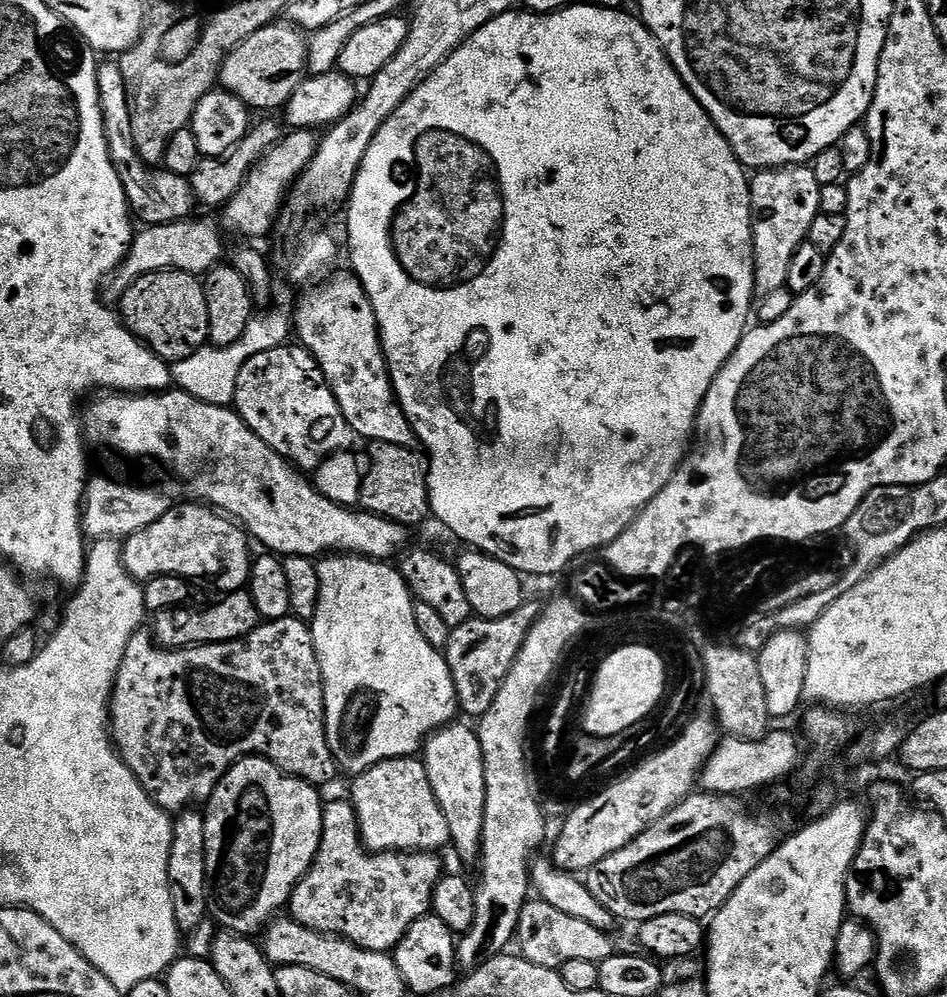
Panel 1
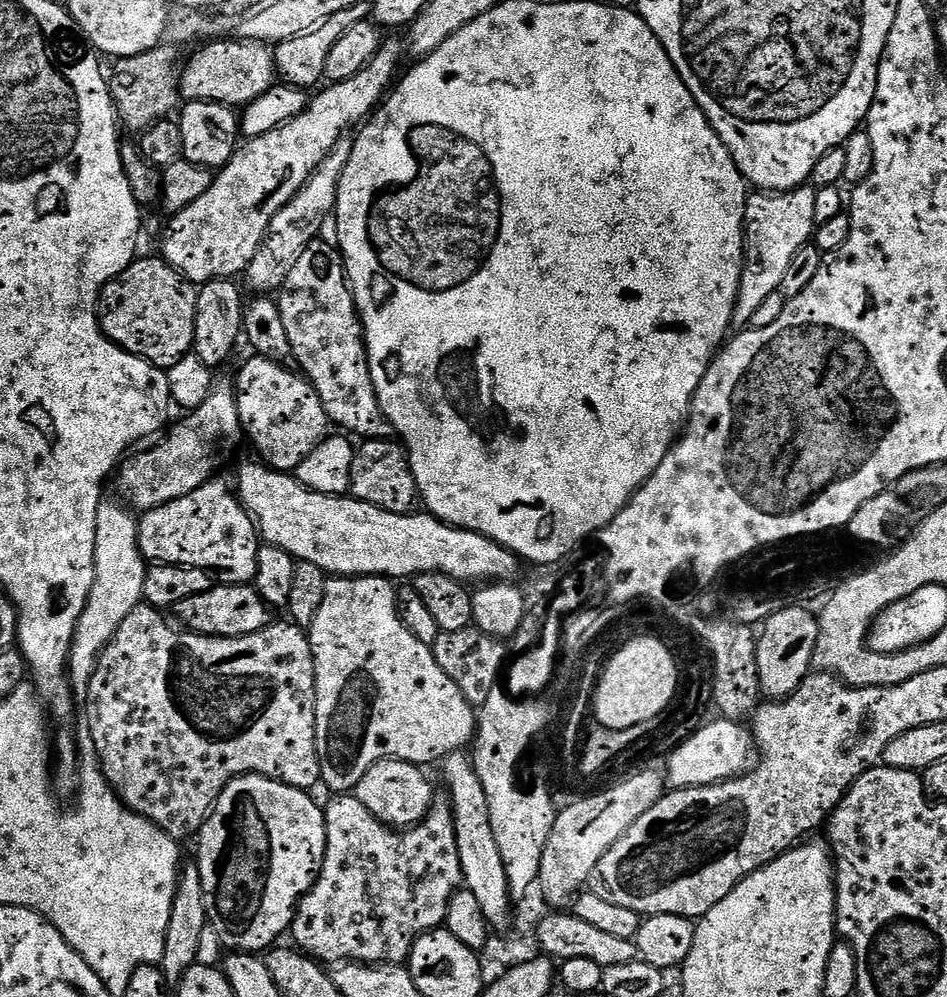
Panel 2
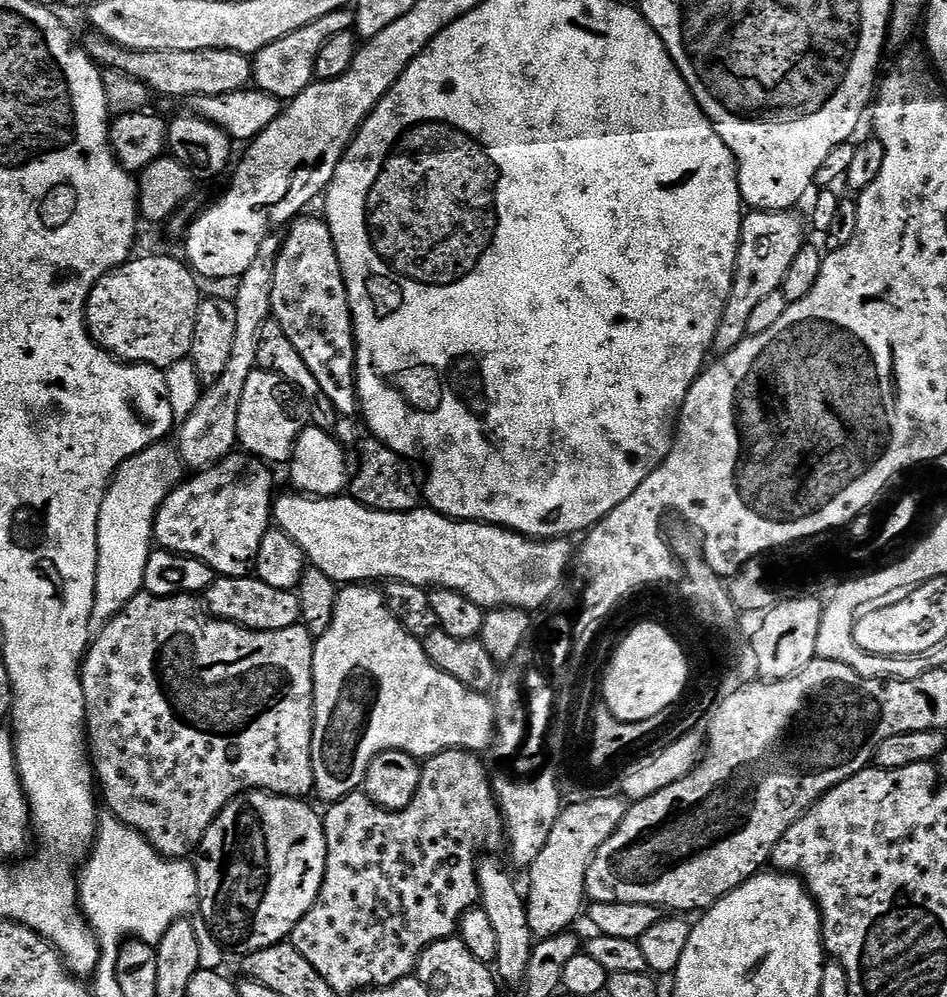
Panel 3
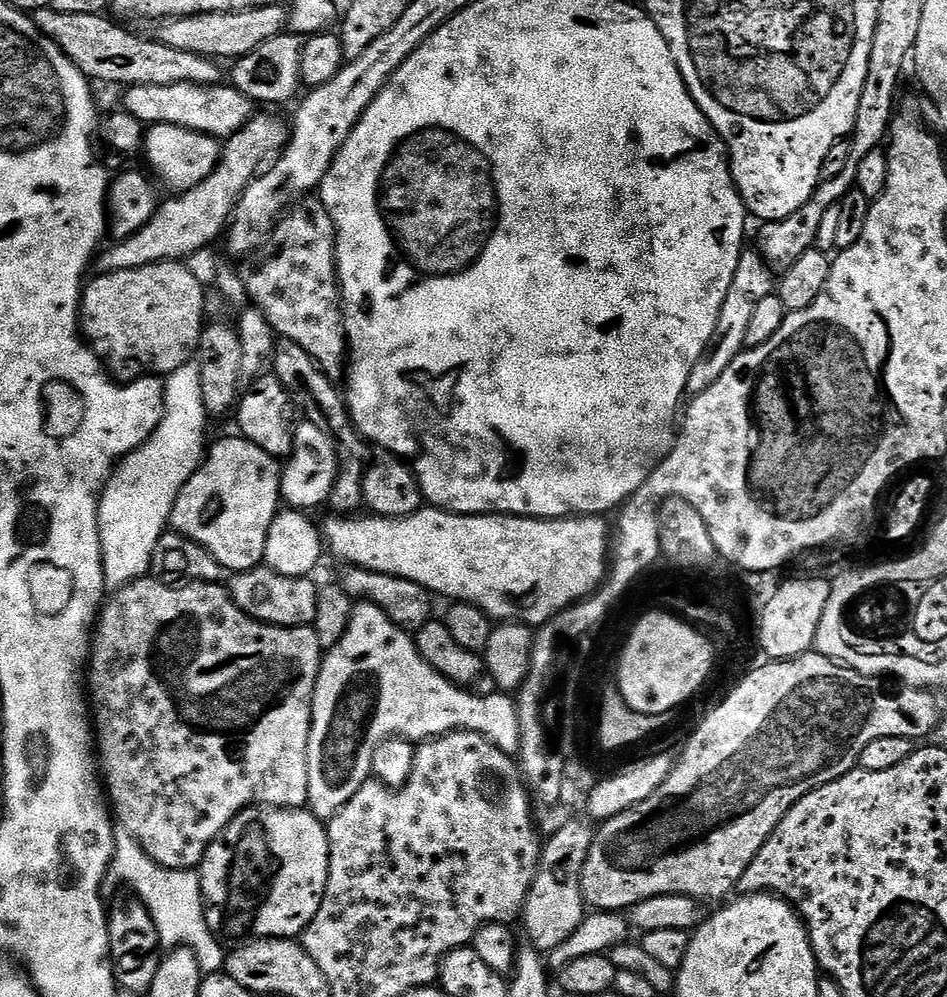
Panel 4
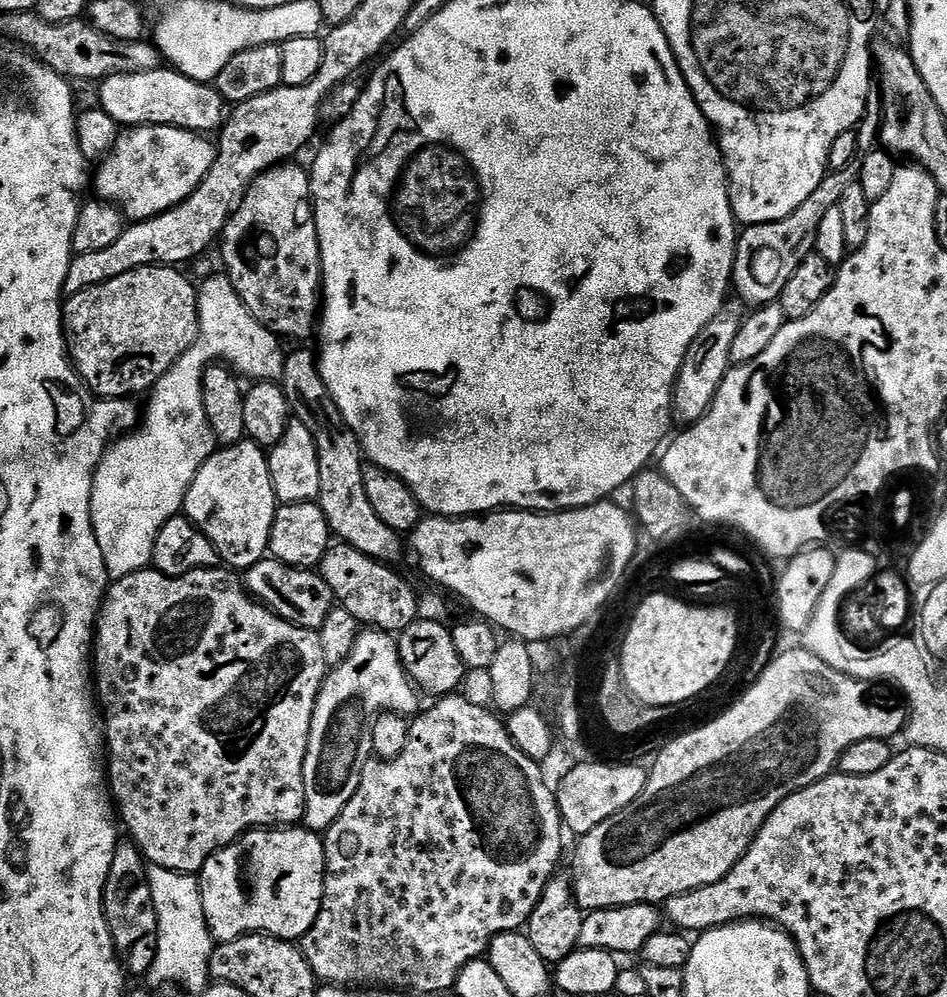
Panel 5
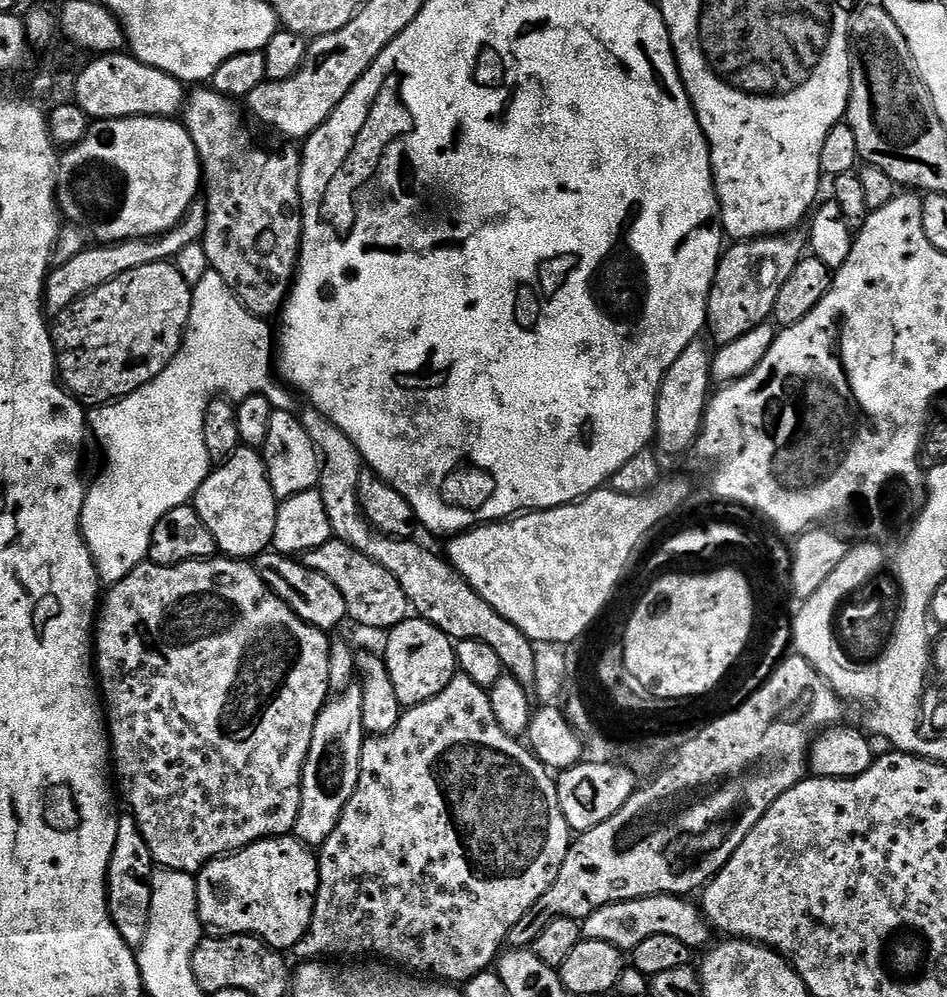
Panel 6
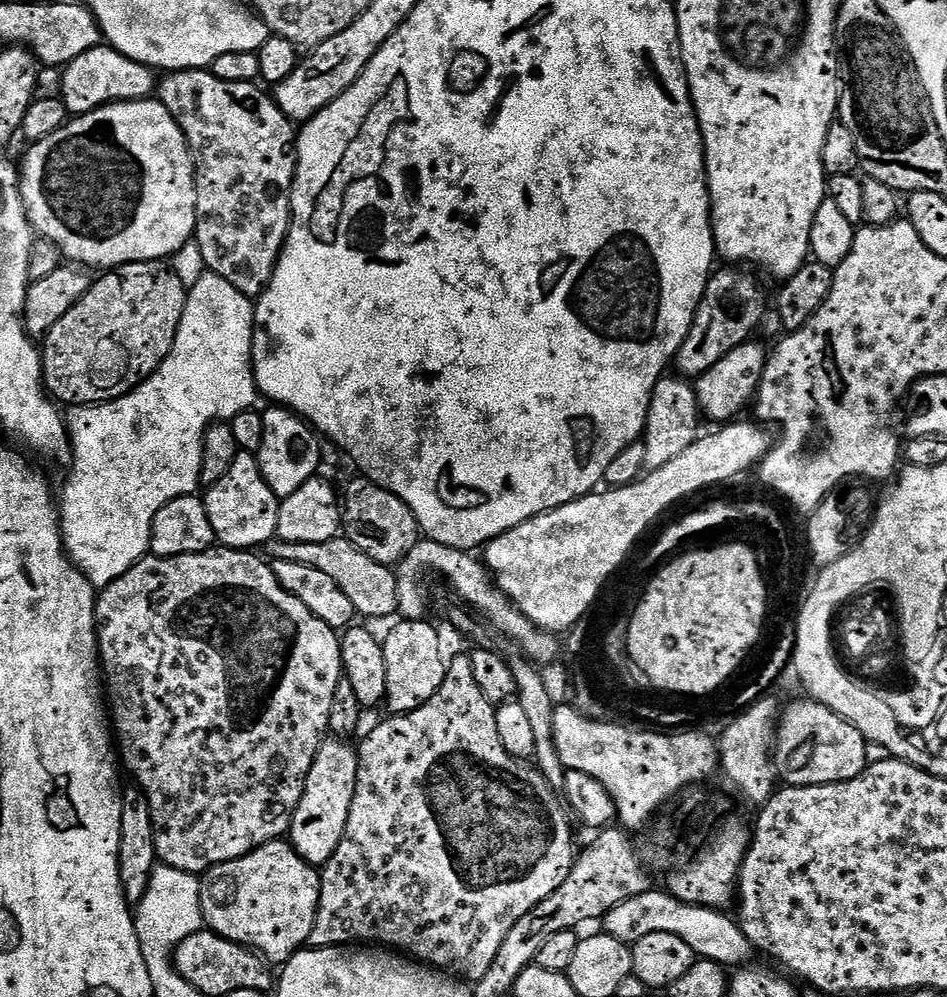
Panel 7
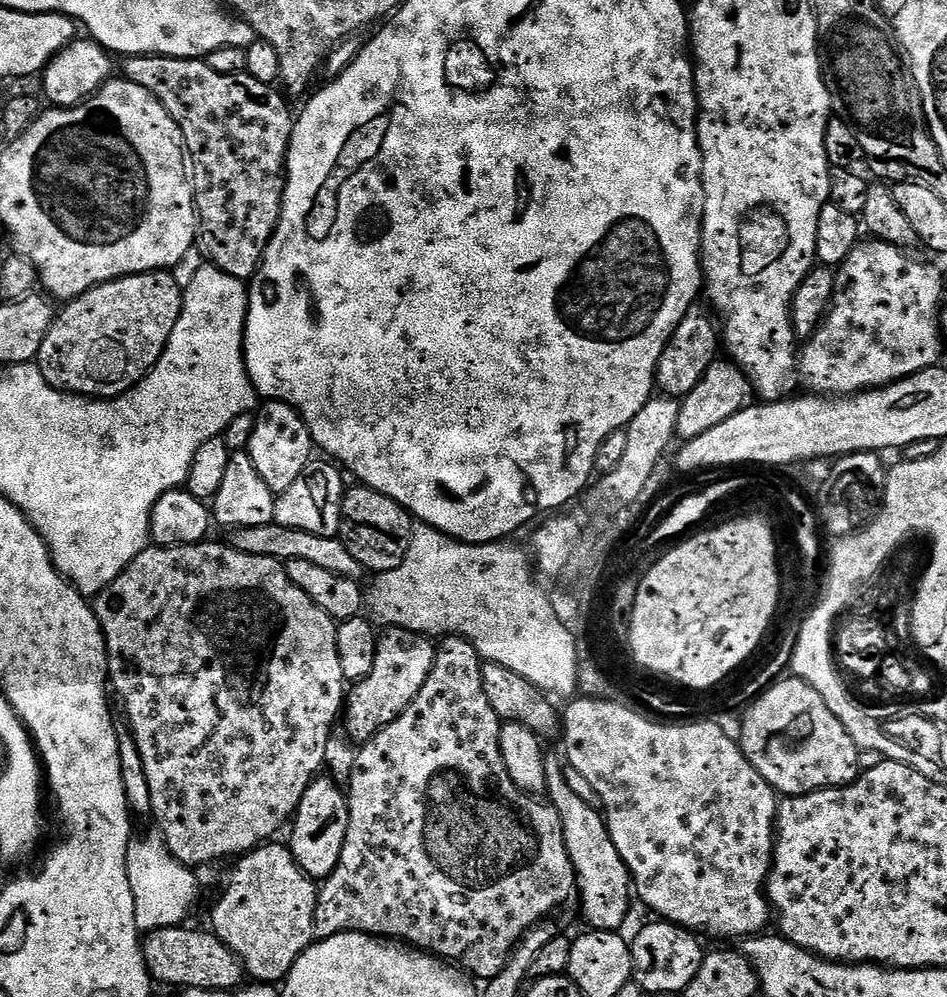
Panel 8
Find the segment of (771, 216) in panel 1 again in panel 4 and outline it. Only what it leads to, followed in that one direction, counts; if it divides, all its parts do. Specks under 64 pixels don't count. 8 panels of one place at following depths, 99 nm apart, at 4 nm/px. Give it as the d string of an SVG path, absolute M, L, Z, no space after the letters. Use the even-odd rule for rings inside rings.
M745 250L740 255L738 270L734 270L734 282L730 282L730 290L726 293L726 302L722 302L722 314L718 314L718 326L714 330L714 338L706 346L702 358L694 362L694 370L690 370L688 392L695 394L714 386L726 366L734 362L734 358L744 351L746 342L746 329L750 326L750 318L754 314L754 306L762 302L762 298L773 295L774 292L773 269L765 262L764 257L756 250Z

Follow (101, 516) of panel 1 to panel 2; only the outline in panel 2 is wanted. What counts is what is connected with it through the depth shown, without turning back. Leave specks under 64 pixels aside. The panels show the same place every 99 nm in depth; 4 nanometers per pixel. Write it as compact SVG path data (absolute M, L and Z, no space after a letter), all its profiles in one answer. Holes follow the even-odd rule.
M217 379L206 402L191 409L185 416L188 417L181 424L171 425L172 433L170 428L161 444L156 444L153 448L141 447L121 463L115 477L116 484L125 496L123 499L133 509L157 508L174 502L174 498L182 498L198 490L198 486L219 473L216 471L227 462L228 456L239 450L240 440L245 439L244 427L240 424L238 414L236 385L231 379Z

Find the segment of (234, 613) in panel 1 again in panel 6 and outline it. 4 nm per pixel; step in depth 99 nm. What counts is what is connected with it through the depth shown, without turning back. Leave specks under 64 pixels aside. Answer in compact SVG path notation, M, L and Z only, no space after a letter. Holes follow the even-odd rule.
M269 550L261 552L259 556L255 557L254 563L262 582L266 582L269 590L278 598L282 598L282 602L286 602L286 606L290 606L290 610L294 610L294 614L298 614L298 618L302 618L310 626L331 633L332 628L336 628L340 623L348 620L346 598L342 598L342 593L336 589L334 582L330 582L330 578L310 570L299 559Z

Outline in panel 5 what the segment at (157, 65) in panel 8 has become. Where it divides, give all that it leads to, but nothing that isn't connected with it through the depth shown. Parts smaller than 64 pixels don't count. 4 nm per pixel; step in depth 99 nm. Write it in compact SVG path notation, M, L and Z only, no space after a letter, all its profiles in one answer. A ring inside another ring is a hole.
M281 162L267 168L249 186L240 207L234 209L220 234L218 249L224 259L223 271L230 278L246 310L275 336L292 340L313 339L322 312L322 254L318 242L316 214L312 206L312 181L296 162Z

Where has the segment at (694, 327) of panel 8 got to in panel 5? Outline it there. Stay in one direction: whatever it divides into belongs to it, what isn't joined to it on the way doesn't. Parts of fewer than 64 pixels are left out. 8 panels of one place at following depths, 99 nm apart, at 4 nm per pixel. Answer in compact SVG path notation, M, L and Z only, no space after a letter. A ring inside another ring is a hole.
M855 167L844 168L840 172L829 171L818 190L814 190L814 194L810 194L810 198L806 198L806 202L802 202L802 206L798 206L792 216L769 224L753 224L739 233L732 288L745 305L763 306L779 301L782 290L786 290L786 282L790 282L794 270L802 266L802 258L815 252L818 225L822 223L822 218L829 210L838 207L842 194L846 194L846 190L850 190L850 186L857 183L857 180L858 172Z

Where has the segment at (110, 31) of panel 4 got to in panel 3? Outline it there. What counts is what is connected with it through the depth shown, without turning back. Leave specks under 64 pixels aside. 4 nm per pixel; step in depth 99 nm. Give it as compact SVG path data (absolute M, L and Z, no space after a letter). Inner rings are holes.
M91 34L83 37L84 49L88 51L88 57L97 65L105 69L113 68L122 74L130 74L138 78L153 93L160 96L217 96L218 94L230 94L234 90L242 90L252 84L252 61L247 56L238 54L234 50L130 50L115 44L105 36Z

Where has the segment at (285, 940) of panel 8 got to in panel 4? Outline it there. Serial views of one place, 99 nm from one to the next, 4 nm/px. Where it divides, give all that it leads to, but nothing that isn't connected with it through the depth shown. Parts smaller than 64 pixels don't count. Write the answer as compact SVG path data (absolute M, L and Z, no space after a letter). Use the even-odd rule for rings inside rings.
M257 806L242 810L234 818L234 822L230 822L230 826L226 826L226 830L222 830L222 834L217 840L212 841L212 845L206 850L206 854L202 858L198 869L200 878L200 892L204 895L204 917L210 925L213 932L223 933L223 928L248 928L252 927L251 935L256 938L265 936L278 936L281 938L296 938L300 933L308 927L309 922L314 918L314 914L318 914L318 906L324 897L326 890L326 882L328 881L328 863L330 862L330 846L328 845L328 830L325 821L317 818L311 810L304 808L266 808Z

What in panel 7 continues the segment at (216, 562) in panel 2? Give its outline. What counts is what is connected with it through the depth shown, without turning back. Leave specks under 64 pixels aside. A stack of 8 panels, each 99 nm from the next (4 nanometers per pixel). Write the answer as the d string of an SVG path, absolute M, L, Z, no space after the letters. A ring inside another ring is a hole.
M240 451L234 458L234 463L230 465L230 470L226 470L226 475L218 478L218 482L211 485L207 492L208 496L203 497L206 514L210 514L210 526L214 526L216 539L223 547L256 550L259 549L259 544L267 545L276 536L280 500L274 494L274 490L266 486L266 478L262 478L259 459L253 453Z

